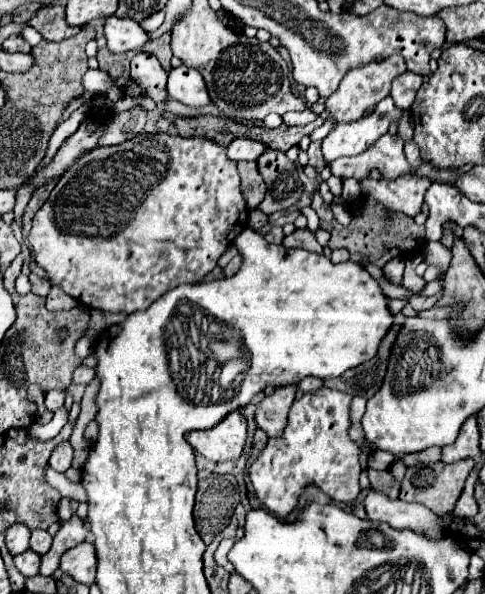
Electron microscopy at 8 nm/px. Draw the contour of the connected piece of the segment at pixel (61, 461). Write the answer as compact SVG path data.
M61 442L61 444L53 450L53 454L51 454L51 458L49 458L49 464L51 464L57 472L65 472L65 470L71 466L71 458L73 458L73 448L71 448L71 444L69 444L69 442Z

